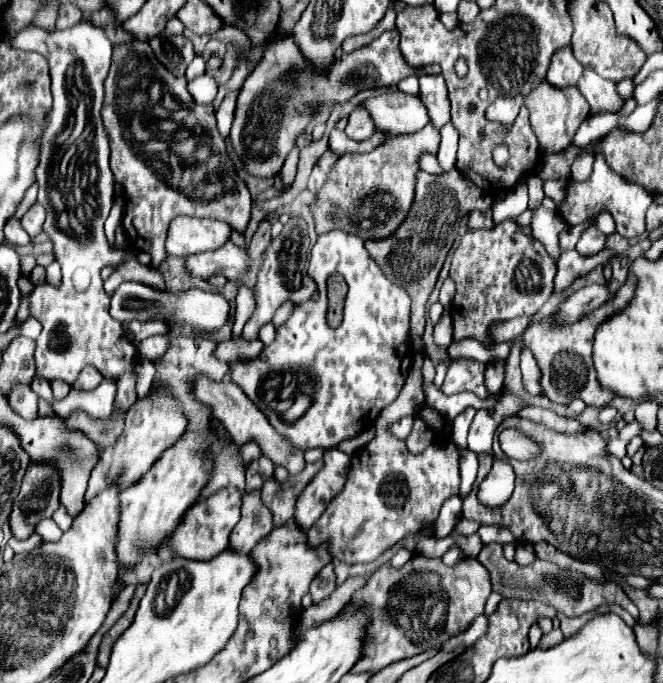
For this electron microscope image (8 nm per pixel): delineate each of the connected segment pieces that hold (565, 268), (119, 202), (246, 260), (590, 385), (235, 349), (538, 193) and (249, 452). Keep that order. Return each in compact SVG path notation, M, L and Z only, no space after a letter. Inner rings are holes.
M576 250L564 252L558 260L558 272L554 278L554 292L564 292L578 276L588 274L592 268L600 266L602 260L608 260L608 256L610 256L610 250L602 250L590 258L580 256Z
M114 198L114 206L112 206L112 210L110 210L108 218L106 218L106 224L104 224L110 244L114 244L114 232L116 232L116 226L120 224L122 216L124 216L124 200L122 198Z
M228 240L218 250L198 252L198 254L188 256L186 268L194 276L210 278L214 274L224 274L228 280L240 280L250 270L250 256L244 248Z
M620 286L618 288L618 294L616 294L616 300L612 298L608 304L596 308L594 312L582 316L582 320L578 320L576 324L570 324L570 326L562 326L562 328L552 328L548 326L546 318L536 322L536 324L530 324L526 330L534 330L534 332L526 332L524 336L528 338L528 348L532 350L534 358L538 360L538 366L540 366L540 388L542 388L542 396L550 398L552 402L556 404L570 404L574 398L582 398L588 406L604 406L608 404L614 396L612 392L600 388L598 380L596 380L596 372L594 372L594 366L592 366L592 342L594 342L594 332L598 328L598 324L602 320L606 320L608 316L612 316L618 308L624 308L630 300L624 298L622 302L618 302L618 298L622 298L624 292L630 292L628 286ZM618 302L618 304L614 304ZM570 330L570 332L568 332Z
M230 338L226 342L220 342L214 350L214 356L222 362L232 362L232 360L242 360L242 358L256 358L262 352L264 344L262 340L252 340L246 342L244 338Z
M532 174L528 180L528 208L534 210L538 208L542 203L542 198L544 198L544 192L542 192L542 186L544 186L544 180L538 176L538 174Z
M244 444L244 446L240 446L238 448L238 456L242 458L242 462L244 464L248 464L248 462L252 462L252 460L256 460L258 456L260 456L262 452L260 452L260 448L258 448L258 444Z

